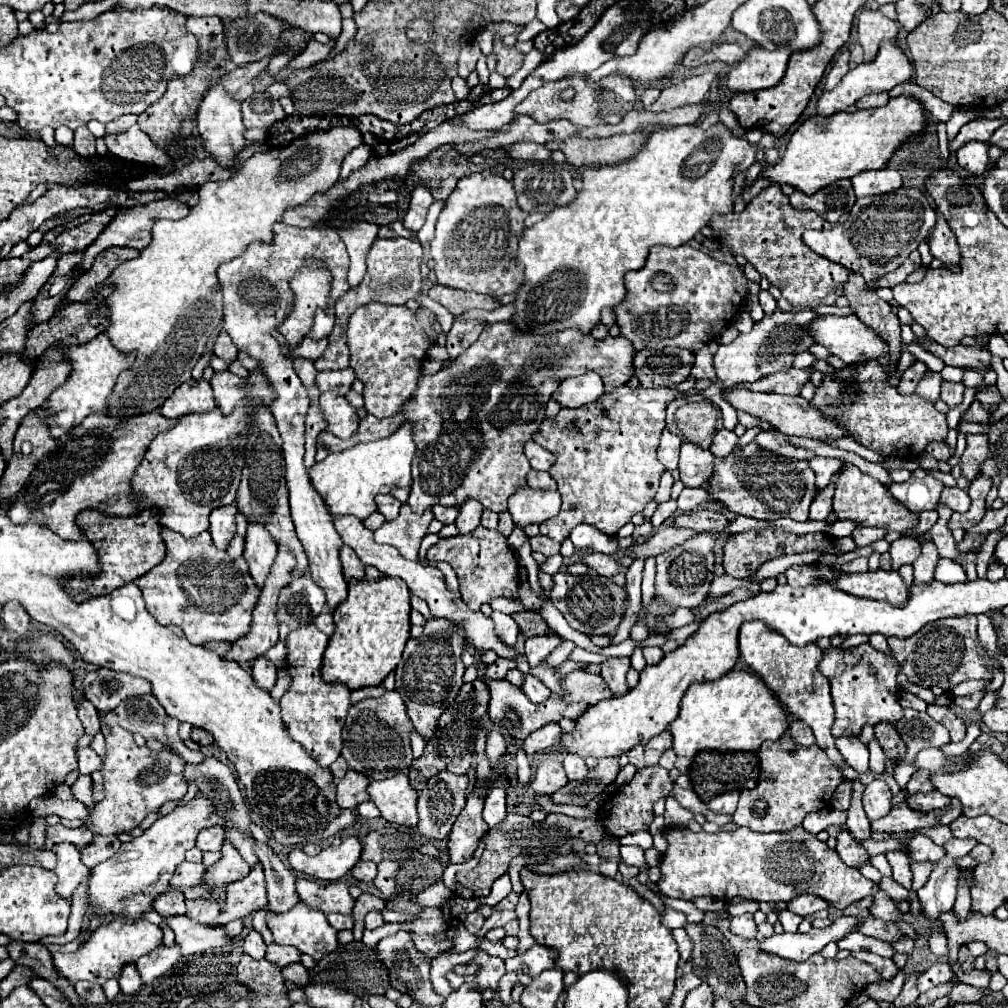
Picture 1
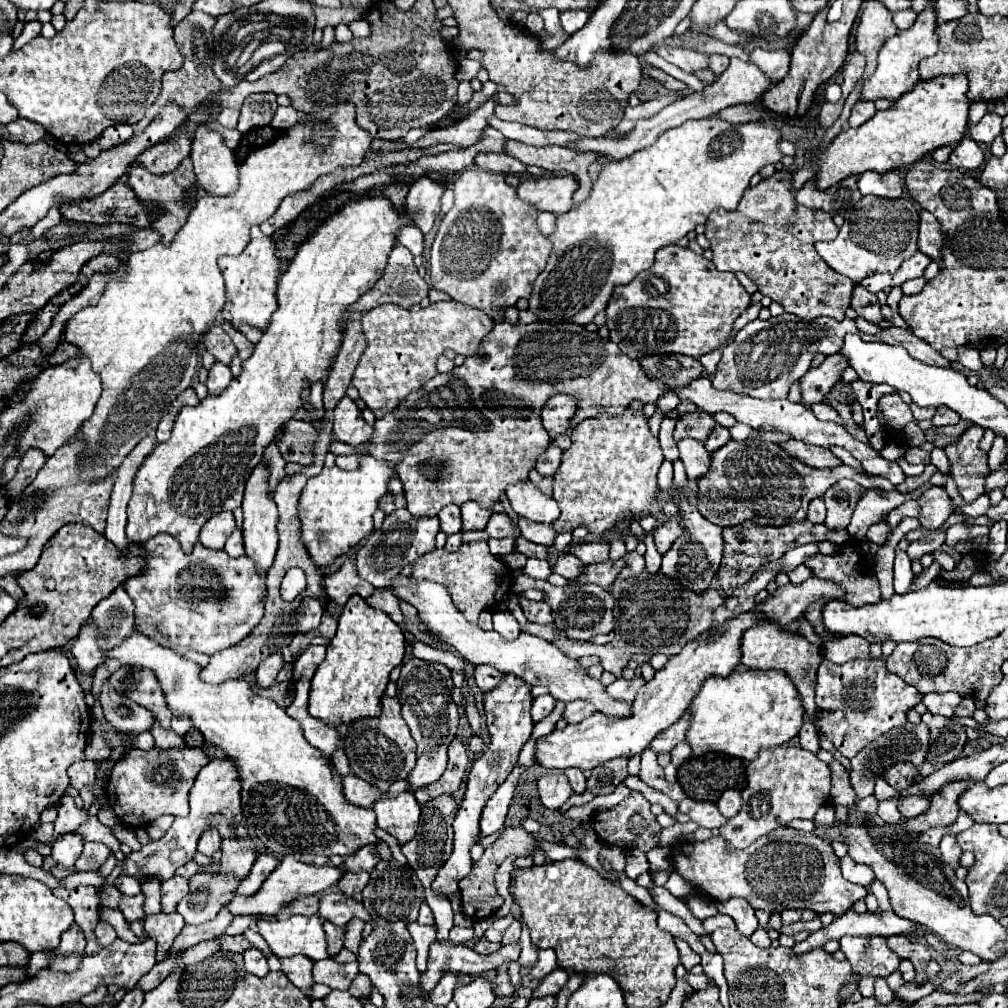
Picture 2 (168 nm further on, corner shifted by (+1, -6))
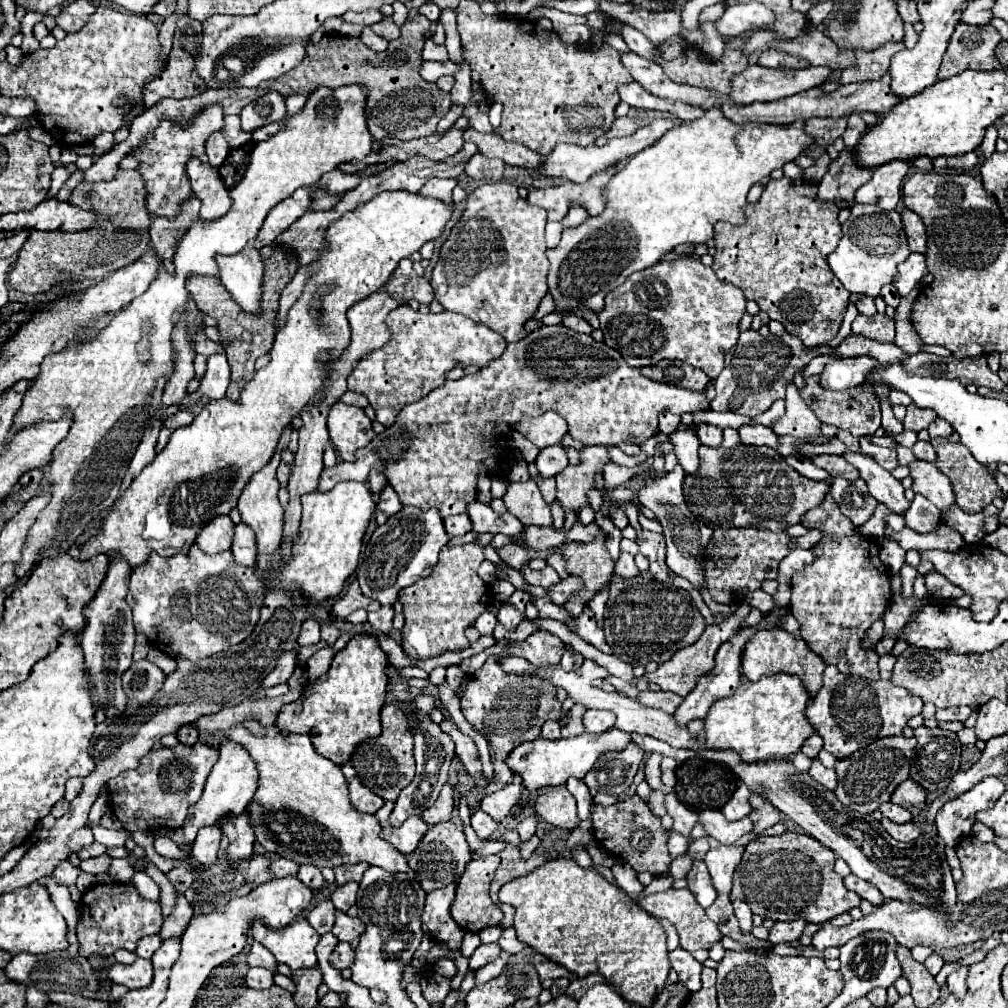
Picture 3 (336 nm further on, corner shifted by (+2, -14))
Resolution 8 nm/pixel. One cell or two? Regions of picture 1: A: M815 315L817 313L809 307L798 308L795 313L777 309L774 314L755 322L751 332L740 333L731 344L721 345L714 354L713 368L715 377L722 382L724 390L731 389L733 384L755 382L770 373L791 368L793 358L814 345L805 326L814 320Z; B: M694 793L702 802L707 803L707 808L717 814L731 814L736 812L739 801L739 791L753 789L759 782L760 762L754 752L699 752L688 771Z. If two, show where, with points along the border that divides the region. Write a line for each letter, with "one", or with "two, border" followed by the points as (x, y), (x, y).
A: one
B: two, border (738, 791), (725, 791), (720, 795), (714, 796), (707, 803)

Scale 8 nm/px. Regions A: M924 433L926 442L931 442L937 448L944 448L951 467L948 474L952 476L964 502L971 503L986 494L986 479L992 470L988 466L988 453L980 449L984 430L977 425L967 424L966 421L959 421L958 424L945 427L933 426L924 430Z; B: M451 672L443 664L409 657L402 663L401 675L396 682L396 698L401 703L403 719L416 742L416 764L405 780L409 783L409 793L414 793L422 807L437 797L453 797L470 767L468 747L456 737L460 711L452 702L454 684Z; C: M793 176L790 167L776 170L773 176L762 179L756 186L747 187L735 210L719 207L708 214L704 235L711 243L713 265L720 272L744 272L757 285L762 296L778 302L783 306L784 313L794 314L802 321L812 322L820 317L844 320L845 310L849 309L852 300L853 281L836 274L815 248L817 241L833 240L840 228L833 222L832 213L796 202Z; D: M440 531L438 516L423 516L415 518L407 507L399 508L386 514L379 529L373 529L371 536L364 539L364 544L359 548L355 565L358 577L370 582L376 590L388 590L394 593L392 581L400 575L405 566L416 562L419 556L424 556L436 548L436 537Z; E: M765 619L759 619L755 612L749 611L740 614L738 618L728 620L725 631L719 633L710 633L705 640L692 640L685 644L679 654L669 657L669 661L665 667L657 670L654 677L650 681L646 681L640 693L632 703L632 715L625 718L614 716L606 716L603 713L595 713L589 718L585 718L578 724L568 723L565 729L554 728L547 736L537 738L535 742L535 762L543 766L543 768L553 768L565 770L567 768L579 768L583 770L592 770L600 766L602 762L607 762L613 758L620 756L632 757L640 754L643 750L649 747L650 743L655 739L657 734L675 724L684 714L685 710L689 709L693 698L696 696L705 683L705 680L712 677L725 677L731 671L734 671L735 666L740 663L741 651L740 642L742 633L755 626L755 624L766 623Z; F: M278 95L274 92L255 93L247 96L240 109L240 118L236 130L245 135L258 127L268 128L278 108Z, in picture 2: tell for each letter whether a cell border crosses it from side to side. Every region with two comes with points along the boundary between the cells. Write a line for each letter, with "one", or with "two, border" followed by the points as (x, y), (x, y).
A: two, border (969, 424), (954, 441), (943, 447)
B: two, border (456, 737), (448, 745), (447, 763), (441, 775), (435, 782), (418, 789), (415, 793)
C: one
D: one
E: one
F: one

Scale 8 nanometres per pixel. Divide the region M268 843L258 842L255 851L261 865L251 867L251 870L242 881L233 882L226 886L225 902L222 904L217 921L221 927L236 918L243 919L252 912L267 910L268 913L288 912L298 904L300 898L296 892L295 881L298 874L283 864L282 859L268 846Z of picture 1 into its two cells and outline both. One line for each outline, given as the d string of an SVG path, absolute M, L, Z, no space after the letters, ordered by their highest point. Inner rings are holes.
M265 842L255 844L255 851L267 882L269 903L267 911L268 913L288 912L300 900L295 888L298 874L284 865L282 859L268 845Z
M261 865L251 867L248 876L226 886L225 890L225 902L217 918L221 927L236 918L243 919L252 912L268 909L267 882Z

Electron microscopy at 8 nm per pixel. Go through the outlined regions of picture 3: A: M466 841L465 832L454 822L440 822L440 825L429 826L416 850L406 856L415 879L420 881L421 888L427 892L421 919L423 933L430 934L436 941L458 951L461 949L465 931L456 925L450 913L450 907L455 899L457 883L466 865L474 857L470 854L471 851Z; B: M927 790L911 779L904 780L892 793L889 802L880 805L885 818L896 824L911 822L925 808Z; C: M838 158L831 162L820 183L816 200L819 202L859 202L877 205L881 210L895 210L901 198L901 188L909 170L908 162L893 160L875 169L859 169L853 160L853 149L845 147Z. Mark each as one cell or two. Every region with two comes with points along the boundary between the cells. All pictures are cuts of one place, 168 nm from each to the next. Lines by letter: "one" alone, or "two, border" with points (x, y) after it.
A: two, border (456, 883), (451, 882), (427, 893)
B: two, border (889, 802), (901, 805), (913, 816)
C: two, border (873, 169), (868, 179), (854, 193), (855, 201)

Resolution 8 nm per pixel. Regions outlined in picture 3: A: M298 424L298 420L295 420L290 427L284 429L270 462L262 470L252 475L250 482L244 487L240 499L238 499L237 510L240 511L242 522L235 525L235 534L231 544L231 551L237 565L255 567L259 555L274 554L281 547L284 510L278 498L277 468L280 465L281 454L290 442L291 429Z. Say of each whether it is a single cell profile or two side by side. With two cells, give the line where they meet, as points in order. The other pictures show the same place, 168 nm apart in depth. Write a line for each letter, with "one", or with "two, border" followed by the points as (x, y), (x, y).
A: two, border (242, 523), (252, 531), (258, 555)

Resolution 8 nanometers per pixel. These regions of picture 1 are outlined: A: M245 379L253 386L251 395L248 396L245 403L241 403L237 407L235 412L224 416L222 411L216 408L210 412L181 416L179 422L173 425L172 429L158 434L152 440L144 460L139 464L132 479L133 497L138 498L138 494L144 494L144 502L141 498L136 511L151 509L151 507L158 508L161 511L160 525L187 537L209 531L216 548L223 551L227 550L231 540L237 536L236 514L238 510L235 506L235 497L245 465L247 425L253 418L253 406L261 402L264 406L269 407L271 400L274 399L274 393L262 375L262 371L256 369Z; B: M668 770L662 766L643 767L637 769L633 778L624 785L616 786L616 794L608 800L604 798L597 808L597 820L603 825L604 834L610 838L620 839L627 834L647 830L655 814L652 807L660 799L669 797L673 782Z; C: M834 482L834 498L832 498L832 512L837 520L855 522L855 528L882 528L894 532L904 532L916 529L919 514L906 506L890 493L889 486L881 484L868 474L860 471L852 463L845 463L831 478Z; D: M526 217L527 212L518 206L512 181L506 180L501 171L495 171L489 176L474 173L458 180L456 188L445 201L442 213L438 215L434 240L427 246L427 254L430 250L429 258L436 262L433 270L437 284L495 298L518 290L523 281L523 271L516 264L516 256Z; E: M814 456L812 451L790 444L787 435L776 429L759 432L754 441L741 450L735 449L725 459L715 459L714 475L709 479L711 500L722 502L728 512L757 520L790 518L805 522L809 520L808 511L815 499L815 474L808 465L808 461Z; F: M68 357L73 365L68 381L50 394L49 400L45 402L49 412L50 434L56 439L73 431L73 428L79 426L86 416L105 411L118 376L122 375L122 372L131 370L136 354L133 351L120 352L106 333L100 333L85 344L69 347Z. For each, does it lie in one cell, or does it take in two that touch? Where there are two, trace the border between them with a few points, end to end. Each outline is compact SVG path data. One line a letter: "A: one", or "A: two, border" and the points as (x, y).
A: two, border (234, 504), (220, 505), (209, 514), (209, 530)
B: one
C: one
D: one
E: two, border (753, 442), (761, 449), (775, 455), (790, 459), (805, 459), (807, 461)
F: one

